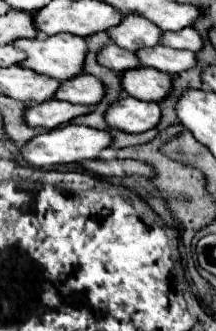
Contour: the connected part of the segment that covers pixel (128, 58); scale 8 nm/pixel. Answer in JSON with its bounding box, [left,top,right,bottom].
[97,43,139,73]

